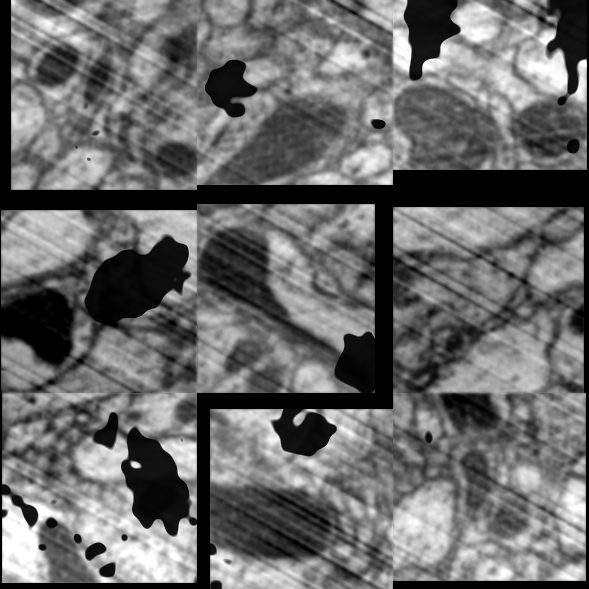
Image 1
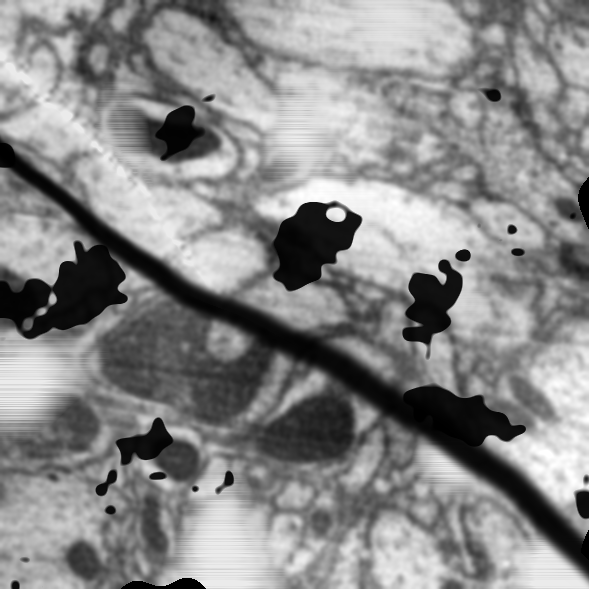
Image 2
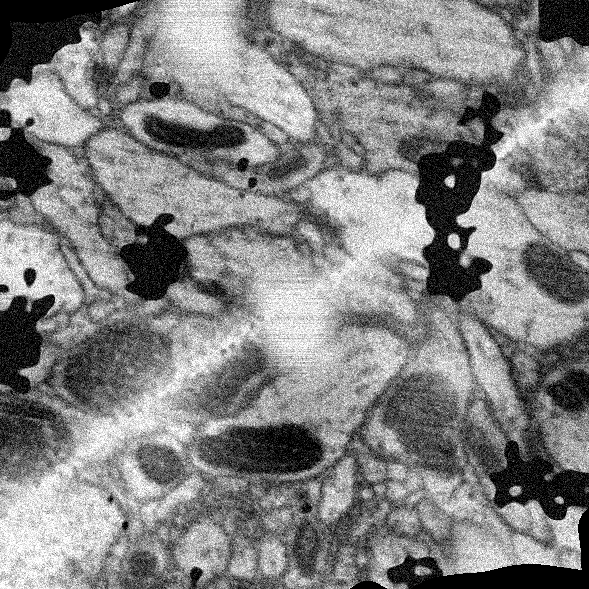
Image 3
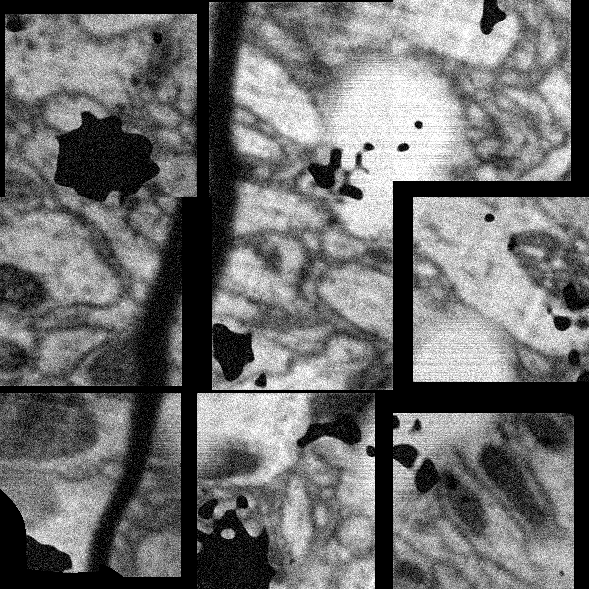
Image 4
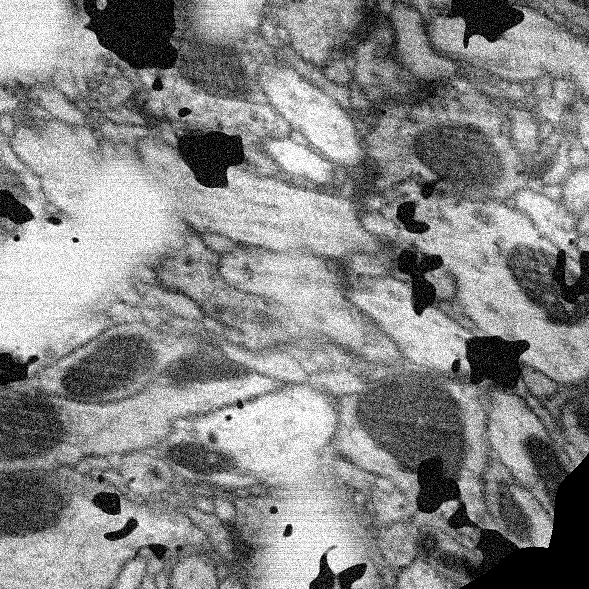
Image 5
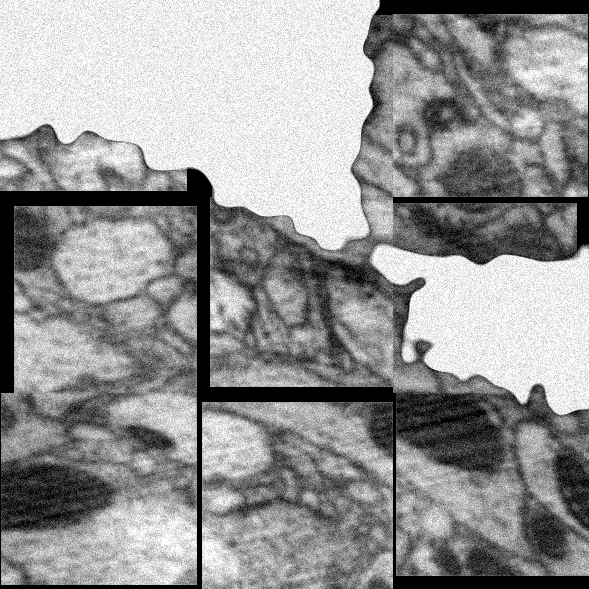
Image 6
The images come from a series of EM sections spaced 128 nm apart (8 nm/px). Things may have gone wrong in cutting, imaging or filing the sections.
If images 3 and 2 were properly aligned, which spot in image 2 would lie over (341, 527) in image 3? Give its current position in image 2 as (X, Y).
(356, 525)

